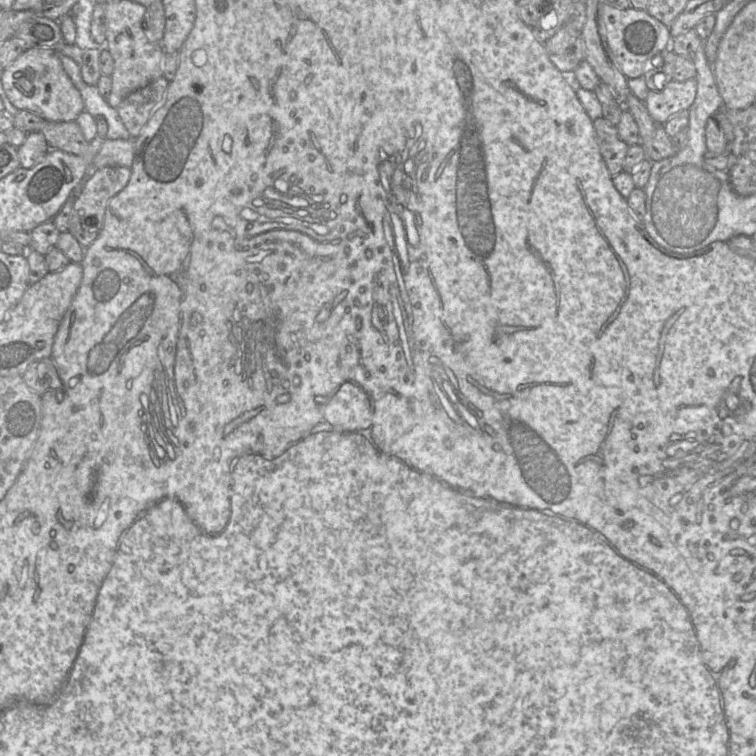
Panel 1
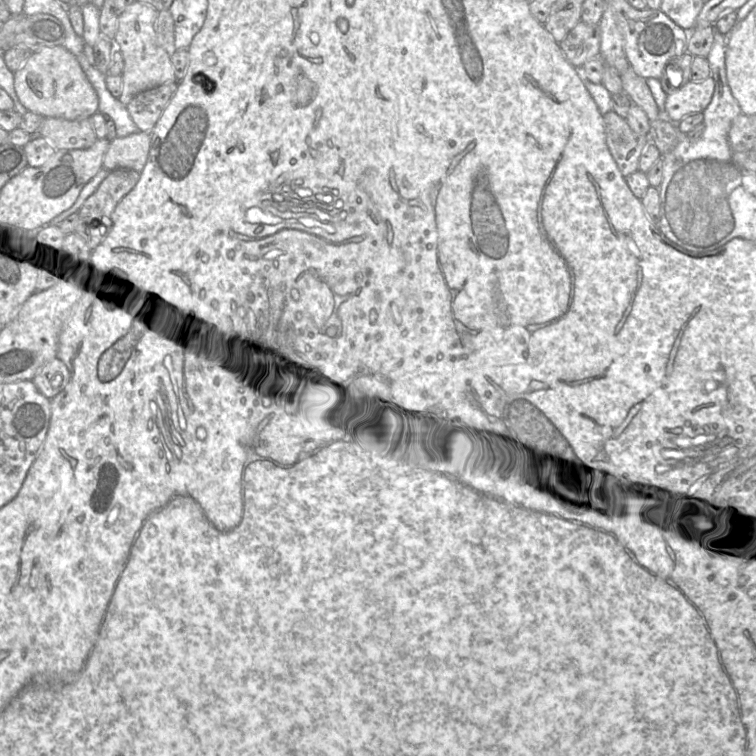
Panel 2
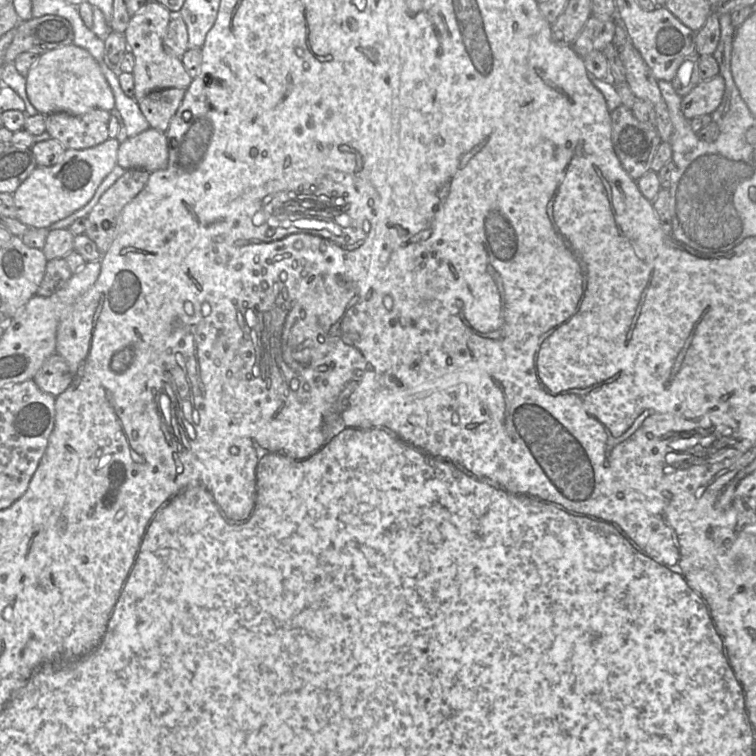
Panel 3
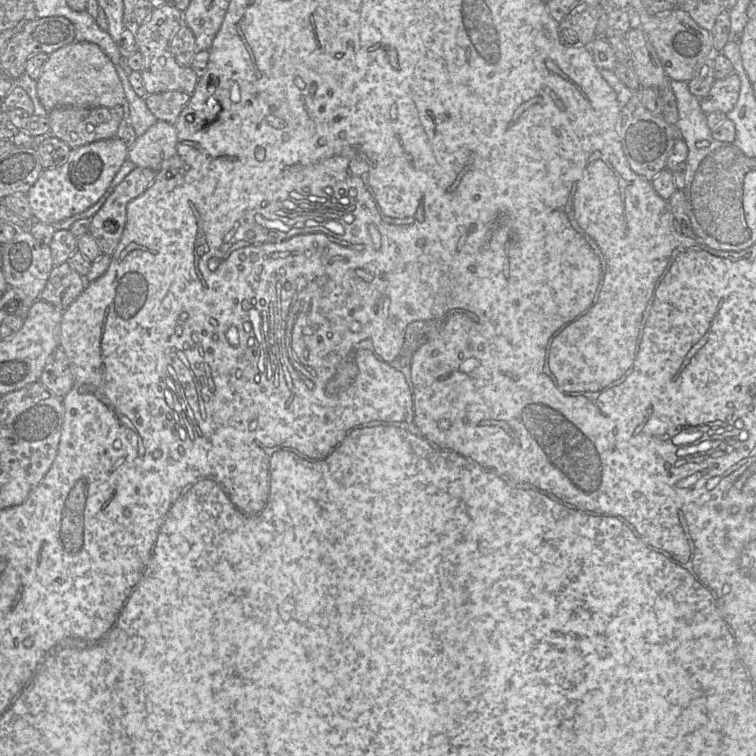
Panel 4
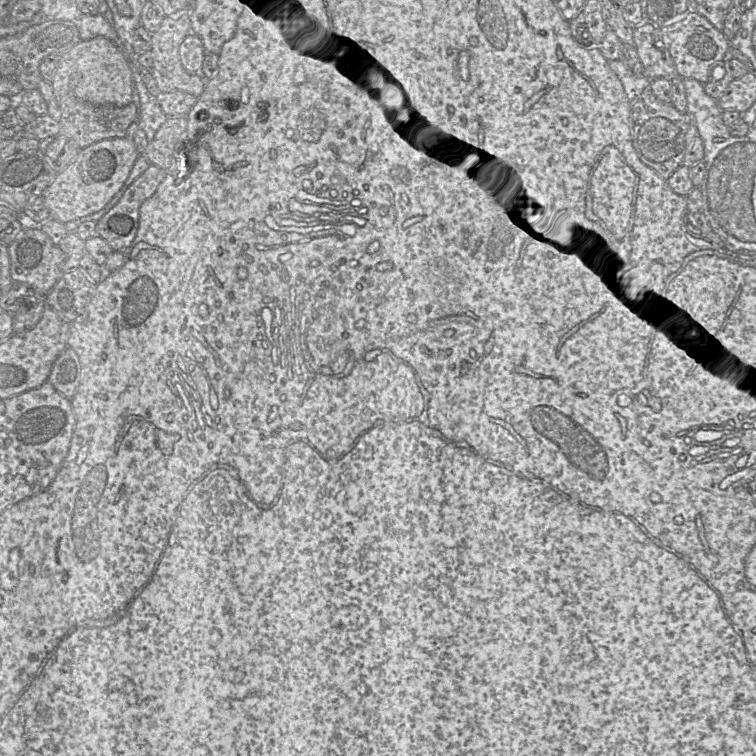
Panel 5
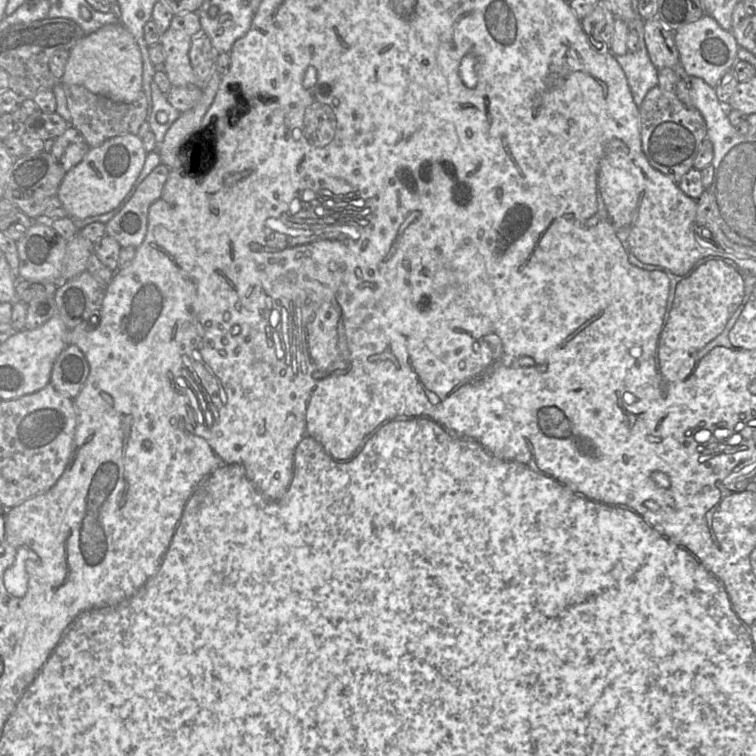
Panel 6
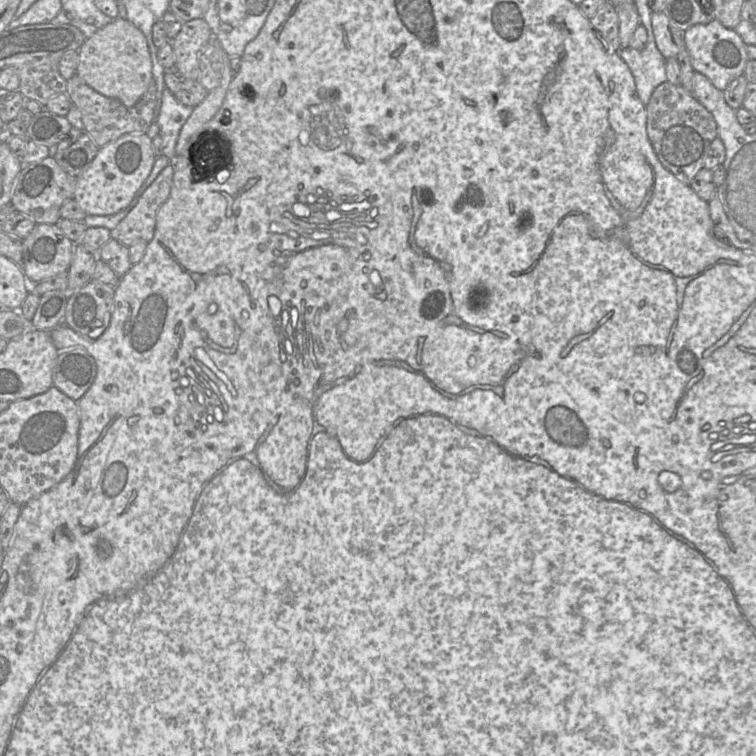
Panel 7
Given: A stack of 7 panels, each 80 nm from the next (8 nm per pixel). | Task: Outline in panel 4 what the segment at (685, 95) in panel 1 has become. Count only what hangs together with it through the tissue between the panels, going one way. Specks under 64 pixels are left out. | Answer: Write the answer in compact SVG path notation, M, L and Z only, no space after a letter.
M732 74L723 79L716 79L706 96L700 98L700 107L706 114L727 113L737 103L741 88L739 75Z

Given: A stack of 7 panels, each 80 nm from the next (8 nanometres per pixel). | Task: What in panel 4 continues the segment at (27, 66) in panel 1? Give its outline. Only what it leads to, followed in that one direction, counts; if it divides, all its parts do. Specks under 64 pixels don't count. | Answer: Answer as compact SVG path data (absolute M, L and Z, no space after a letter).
M74 41L51 53L36 82L40 103L48 111L58 107L125 107L125 93L117 67L94 43Z

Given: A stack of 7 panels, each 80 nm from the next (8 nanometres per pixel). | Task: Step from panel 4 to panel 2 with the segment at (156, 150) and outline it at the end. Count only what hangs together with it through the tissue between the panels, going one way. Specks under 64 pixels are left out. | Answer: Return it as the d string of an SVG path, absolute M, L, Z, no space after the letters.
M137 132L125 138L110 141L103 159L103 169L128 169L141 172L148 159L151 145L149 132Z

